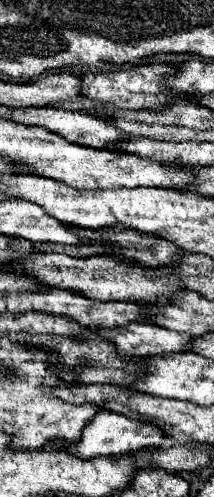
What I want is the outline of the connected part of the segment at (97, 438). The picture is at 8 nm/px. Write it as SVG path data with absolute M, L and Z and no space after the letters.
M101 410L91 424L87 424L87 428L83 428L83 436L75 442L75 444L67 444L65 440L55 440L53 442L53 450L65 450L67 454L81 458L81 460L91 460L91 458L99 458L99 456L123 456L129 454L131 450L143 450L143 448L159 448L165 442L165 434L155 428L153 424L143 424L139 420L131 420L123 414L115 414L115 412L107 412Z

